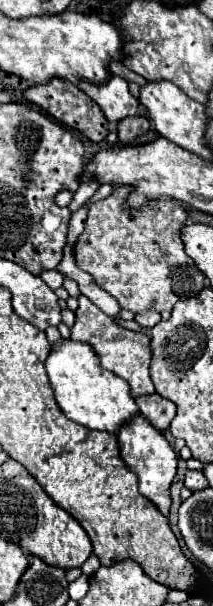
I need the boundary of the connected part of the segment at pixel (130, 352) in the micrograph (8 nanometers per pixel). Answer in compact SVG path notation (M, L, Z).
M86 296L78 298L80 306L76 310L76 324L70 328L70 338L78 340L78 342L86 342L94 348L94 352L100 356L100 364L104 370L110 370L114 374L118 374L120 378L124 378L130 388L132 388L132 396L142 396L142 394L152 394L154 384L150 378L150 338L144 332L132 332L126 330L122 326L116 324L116 320L108 314L104 314L98 306L94 306Z

